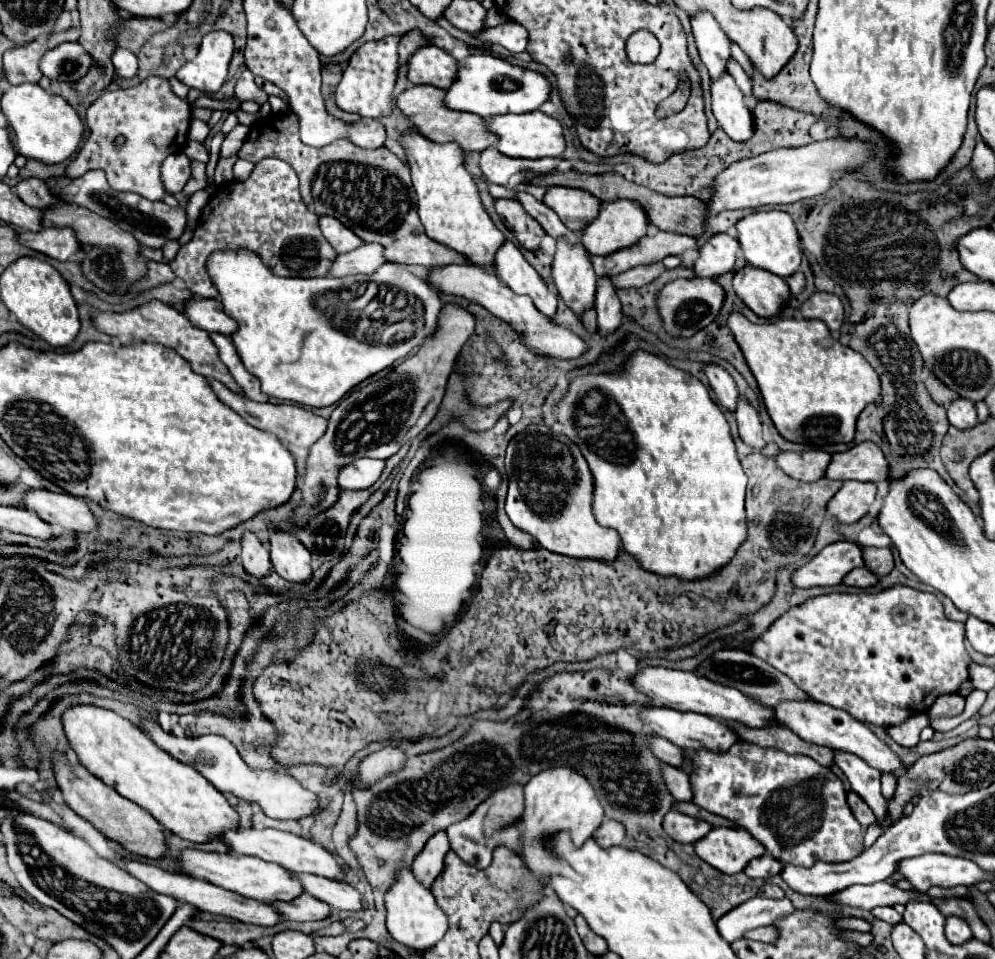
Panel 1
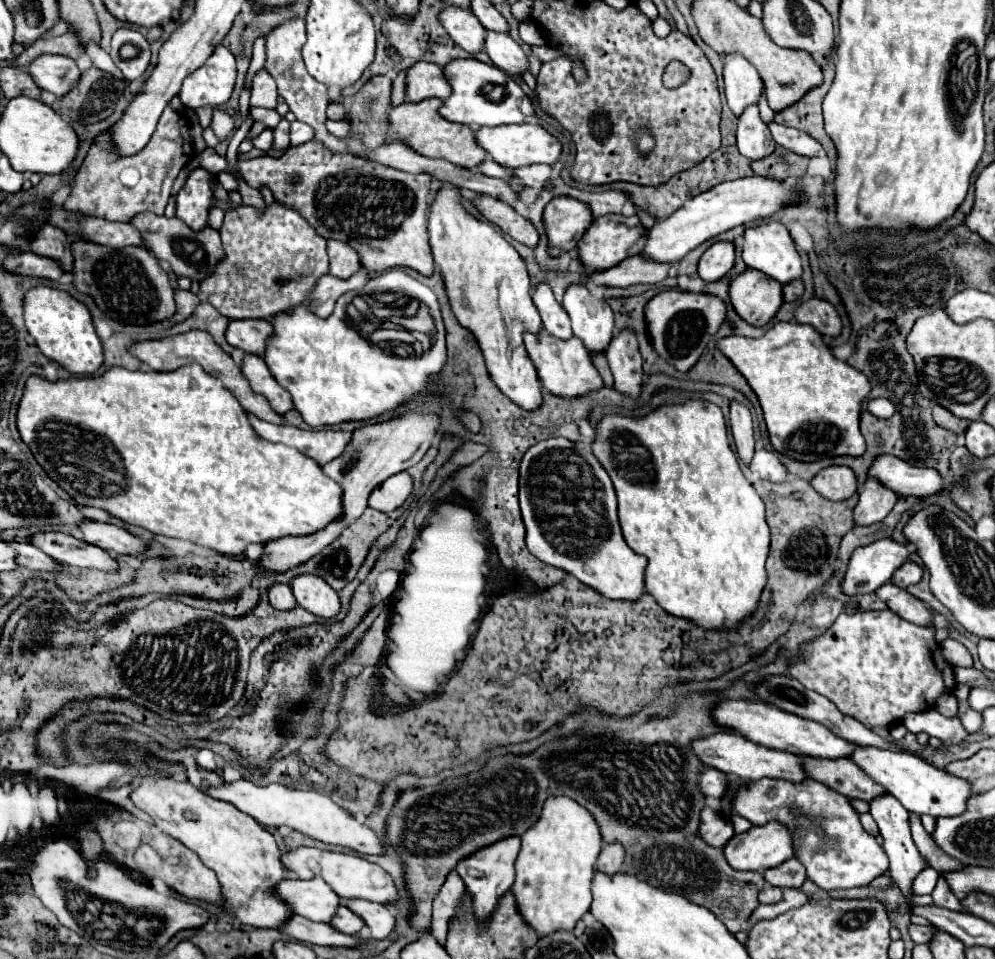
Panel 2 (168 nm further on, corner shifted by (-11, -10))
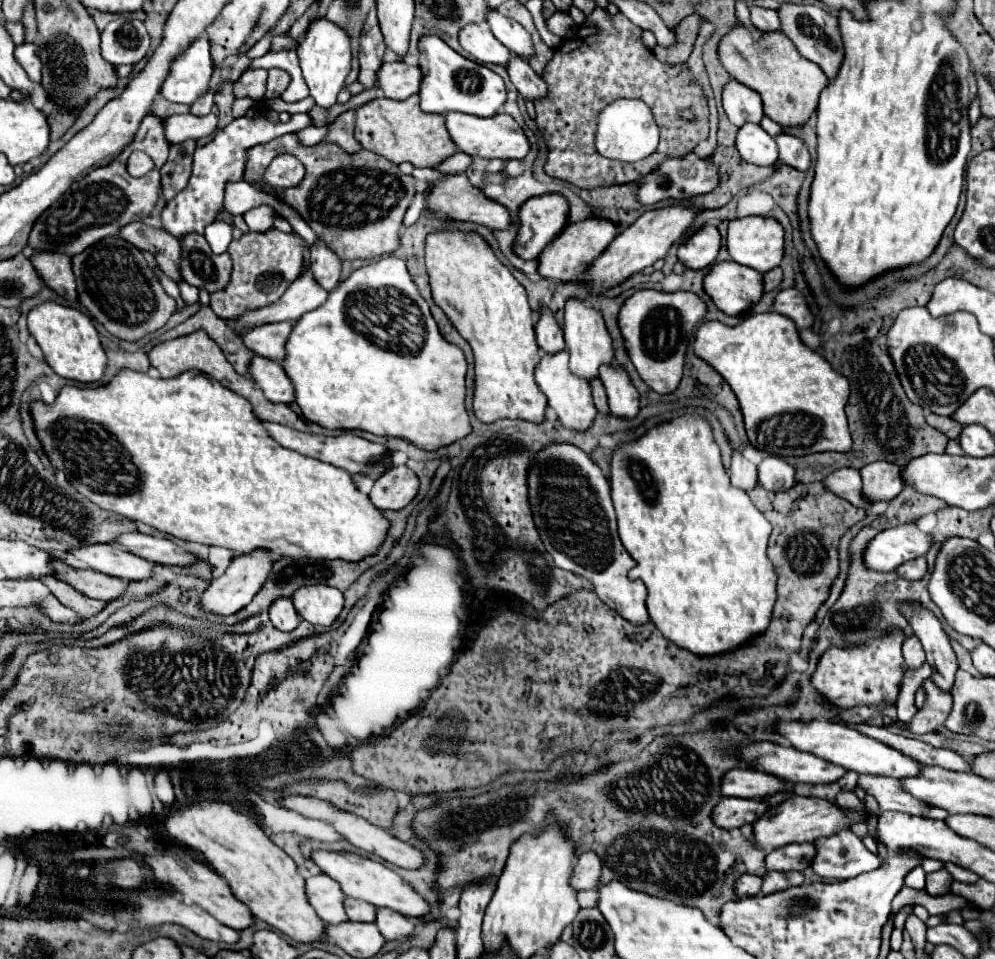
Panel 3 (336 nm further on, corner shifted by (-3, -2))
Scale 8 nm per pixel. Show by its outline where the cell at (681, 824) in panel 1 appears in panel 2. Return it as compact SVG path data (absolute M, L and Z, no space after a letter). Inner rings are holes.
M706 807L702 811L702 823L700 823L700 837L712 845L712 847L724 847L734 837L732 821L722 815L716 809Z

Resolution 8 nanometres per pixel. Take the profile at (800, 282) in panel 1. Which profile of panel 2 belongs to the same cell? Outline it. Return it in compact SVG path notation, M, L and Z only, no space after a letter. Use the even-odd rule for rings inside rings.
M800 279L792 281L792 283L786 283L782 287L782 295L784 295L784 301L796 301L800 295L804 293L804 285Z

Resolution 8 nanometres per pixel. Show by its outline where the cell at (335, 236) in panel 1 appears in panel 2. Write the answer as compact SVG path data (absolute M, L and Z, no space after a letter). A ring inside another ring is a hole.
M330 239L328 241L328 257L330 257L330 271L328 273L338 279L348 279L356 271L362 269L358 253L352 247L348 247L348 243L340 243L340 241Z

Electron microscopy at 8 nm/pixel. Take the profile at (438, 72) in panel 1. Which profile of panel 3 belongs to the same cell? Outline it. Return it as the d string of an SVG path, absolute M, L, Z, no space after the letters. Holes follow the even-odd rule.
M392 61L380 67L378 87L386 97L392 99L408 99L420 91L422 73L418 65L408 65L406 61Z

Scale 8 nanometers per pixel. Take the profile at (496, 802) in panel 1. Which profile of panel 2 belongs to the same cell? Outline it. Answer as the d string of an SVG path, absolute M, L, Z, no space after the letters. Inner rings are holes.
M508 837L508 839L502 839L494 845L490 845L490 847L476 851L474 855L470 855L470 857L466 857L458 863L456 871L462 877L466 891L472 897L472 913L474 913L474 919L476 919L478 925L484 925L492 919L500 897L512 887L512 883L514 883L514 861L516 861L518 851L520 851L520 837Z

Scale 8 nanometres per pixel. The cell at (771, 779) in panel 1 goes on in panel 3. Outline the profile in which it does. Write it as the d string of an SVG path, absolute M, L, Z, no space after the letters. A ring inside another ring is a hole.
M848 827L830 837L816 839L814 847L816 855L810 867L824 879L852 879L880 867L878 855L868 851Z

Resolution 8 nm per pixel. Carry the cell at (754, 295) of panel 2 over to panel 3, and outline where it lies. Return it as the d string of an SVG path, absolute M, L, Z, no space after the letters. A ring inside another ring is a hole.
M734 261L716 263L704 279L706 293L726 315L738 317L750 311L764 293L762 273Z

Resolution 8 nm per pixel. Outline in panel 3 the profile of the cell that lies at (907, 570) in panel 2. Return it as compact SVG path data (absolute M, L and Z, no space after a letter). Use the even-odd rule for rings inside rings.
M918 557L918 559L912 559L912 561L906 561L904 565L900 565L896 569L896 573L902 577L902 579L922 579L924 573L926 573L926 559L924 557Z

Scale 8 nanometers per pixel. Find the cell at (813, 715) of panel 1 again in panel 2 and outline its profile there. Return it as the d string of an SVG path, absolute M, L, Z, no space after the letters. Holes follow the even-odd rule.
M858 745L852 755L852 761L860 769L864 769L876 783L884 785L910 813L916 813L916 815L924 815L924 813L932 817L962 815L968 807L968 799L974 797L974 791L968 781L956 775L950 775L944 769L938 769L914 755Z

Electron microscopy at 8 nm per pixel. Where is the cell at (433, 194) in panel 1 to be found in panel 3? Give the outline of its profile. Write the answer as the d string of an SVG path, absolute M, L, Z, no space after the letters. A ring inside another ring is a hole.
M476 231L430 233L426 237L426 267L434 301L474 351L476 417L482 423L502 417L540 423L548 401L534 381L534 367L544 351L536 343L532 309L524 287Z

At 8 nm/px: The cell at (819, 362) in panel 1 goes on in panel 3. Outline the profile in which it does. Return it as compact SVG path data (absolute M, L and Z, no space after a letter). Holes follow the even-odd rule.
M756 313L736 327L706 321L696 331L694 353L708 361L736 393L748 439L756 449L788 457L852 447L844 413L850 383L822 355L802 343L796 325L786 315Z

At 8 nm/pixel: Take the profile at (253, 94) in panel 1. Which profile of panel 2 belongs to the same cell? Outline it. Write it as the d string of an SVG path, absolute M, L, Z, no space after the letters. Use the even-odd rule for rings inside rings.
M260 69L254 79L252 79L252 97L250 97L250 107L266 107L266 109L276 109L276 81L266 69Z

